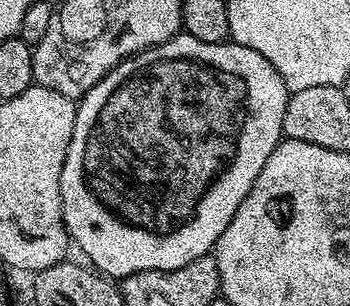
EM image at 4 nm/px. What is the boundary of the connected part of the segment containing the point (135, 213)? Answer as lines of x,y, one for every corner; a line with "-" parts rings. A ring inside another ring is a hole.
180,31
173,39
157,47
124,59
77,101
73,139
61,167
59,184
59,206
63,209
63,222
74,248
76,245
88,257
86,260
108,279
122,279
141,271
168,273
193,263
193,259
208,256
214,250
217,239
221,239
225,227
229,227
233,215
237,215
237,207
241,207
245,195
249,195
257,175
261,175
265,159
269,159
269,155
273,155
279,146
288,96
288,87
277,67
273,67
265,55
257,55
253,47
241,47
230,39
221,43
201,43
201,39
193,39
193,35

